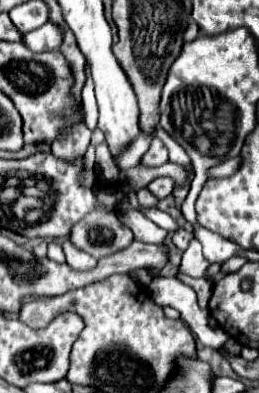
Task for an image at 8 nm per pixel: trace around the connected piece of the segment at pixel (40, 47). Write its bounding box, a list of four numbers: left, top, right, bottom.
[23,23,63,53]

